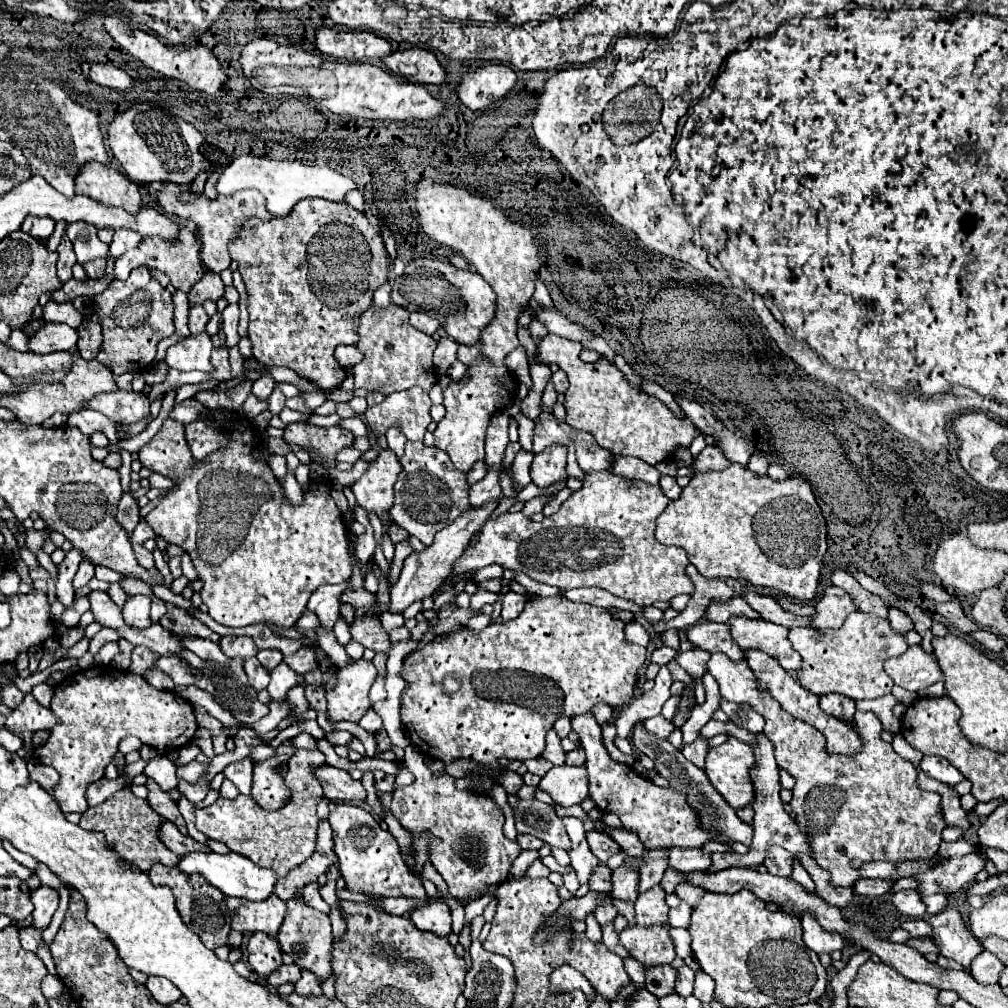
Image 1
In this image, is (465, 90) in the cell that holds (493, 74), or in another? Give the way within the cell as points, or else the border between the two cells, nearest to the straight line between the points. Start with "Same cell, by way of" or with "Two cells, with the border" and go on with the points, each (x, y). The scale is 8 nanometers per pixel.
Same cell, by way of (479, 83)

